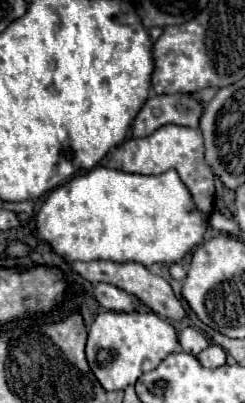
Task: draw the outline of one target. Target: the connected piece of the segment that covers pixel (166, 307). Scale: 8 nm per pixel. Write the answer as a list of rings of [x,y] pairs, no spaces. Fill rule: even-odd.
[[[93,260],[93,262],[71,262],[69,264],[71,270],[75,274],[79,274],[81,278],[89,280],[91,284],[97,282],[105,282],[111,286],[117,286],[121,290],[125,290],[127,294],[133,294],[139,298],[141,304],[145,304],[149,310],[153,310],[155,314],[169,318],[169,320],[181,320],[185,316],[185,310],[181,306],[181,302],[175,298],[171,286],[167,280],[163,280],[157,274],[151,274],[143,264],[137,262],[111,262],[111,260]]]

